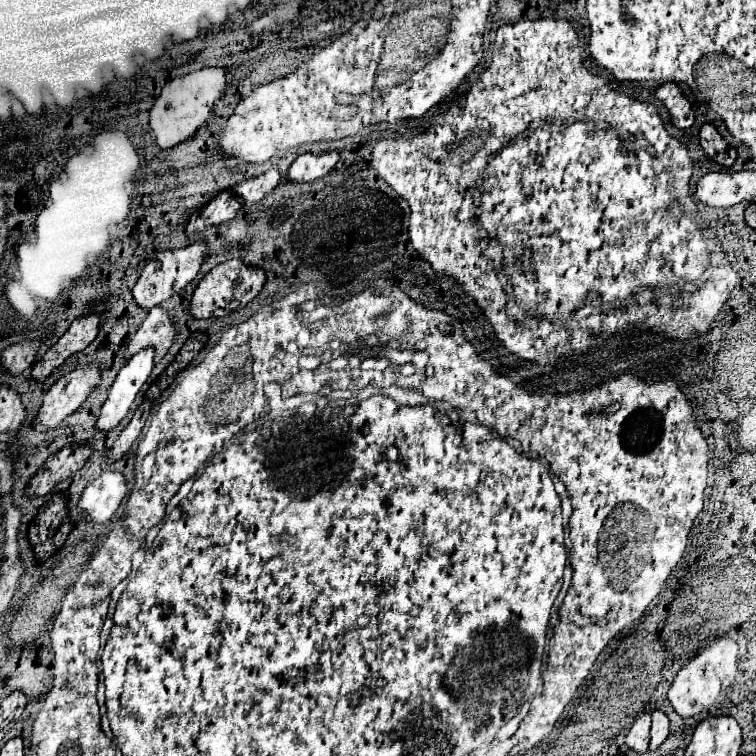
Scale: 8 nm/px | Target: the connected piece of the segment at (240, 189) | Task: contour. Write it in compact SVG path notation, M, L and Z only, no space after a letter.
M270 168L262 176L256 176L256 178L250 178L250 180L236 184L232 188L232 192L242 200L242 210L248 210L252 204L258 204L268 192L272 192L278 182L280 182L278 170Z

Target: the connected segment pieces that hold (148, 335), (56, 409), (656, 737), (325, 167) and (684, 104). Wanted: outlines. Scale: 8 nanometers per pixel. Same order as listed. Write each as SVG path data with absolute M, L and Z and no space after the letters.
M156 306L148 312L146 320L142 322L142 326L138 328L138 332L132 336L132 340L126 344L124 348L124 360L132 358L132 354L136 354L138 350L142 348L148 348L152 346L154 348L154 364L158 364L164 354L168 352L168 348L172 346L172 338L176 334L176 328L174 324L170 322L170 316L166 314L164 308Z
M98 362L78 366L74 372L64 374L52 388L46 392L44 402L32 422L36 432L56 430L90 394L90 390L100 380Z
M660 710L652 712L652 730L650 730L650 750L656 750L670 734L668 716Z
M328 152L328 154L302 154L298 156L290 170L288 170L288 180L290 182L314 182L316 178L326 176L338 162L338 152Z
M668 82L668 84L660 86L656 90L656 96L668 108L674 126L678 126L678 128L690 128L694 124L696 116L694 116L692 104L690 104L690 100L682 94L682 90L674 82Z

